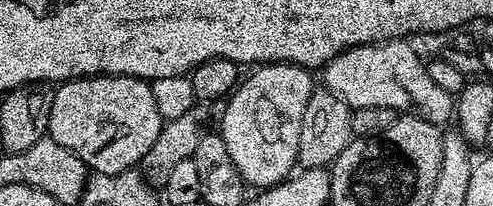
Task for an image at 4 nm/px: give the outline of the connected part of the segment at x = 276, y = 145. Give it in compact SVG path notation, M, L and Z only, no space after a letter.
M274 63L254 68L249 78L242 80L224 102L225 114L221 117L219 134L246 186L257 185L258 190L278 185L294 172L299 151L299 127L303 123L303 111L307 111L307 99L311 99L315 82L314 74L302 65Z

